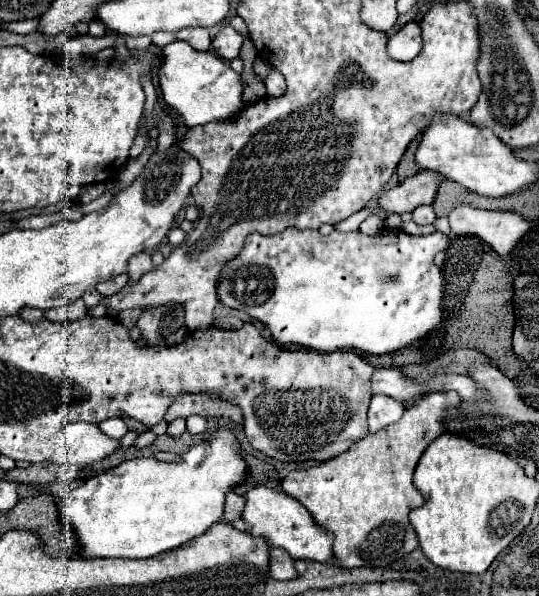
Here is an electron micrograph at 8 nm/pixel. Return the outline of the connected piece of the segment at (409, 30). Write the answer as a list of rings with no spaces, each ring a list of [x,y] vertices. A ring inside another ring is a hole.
[[[407,23],[387,41],[387,55],[397,61],[411,61],[421,51],[421,31],[417,23]]]

